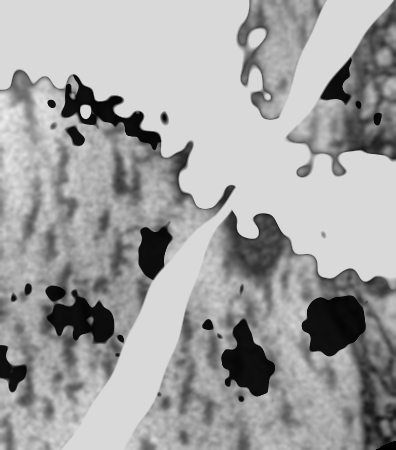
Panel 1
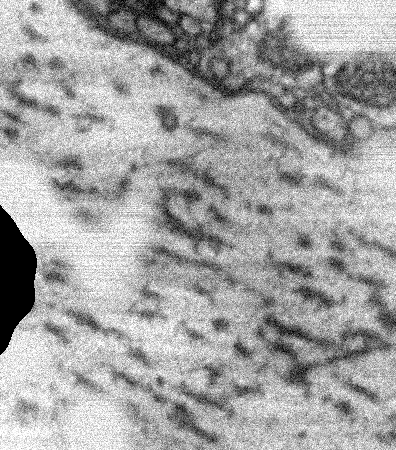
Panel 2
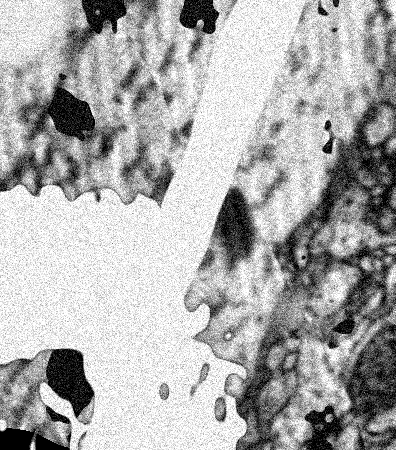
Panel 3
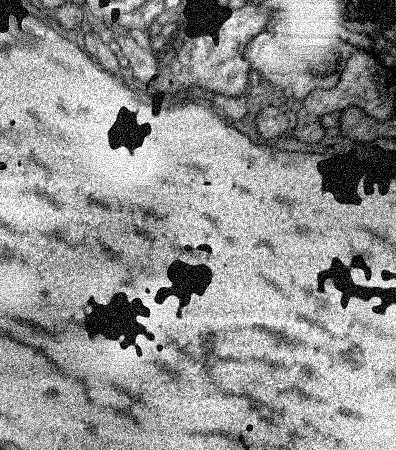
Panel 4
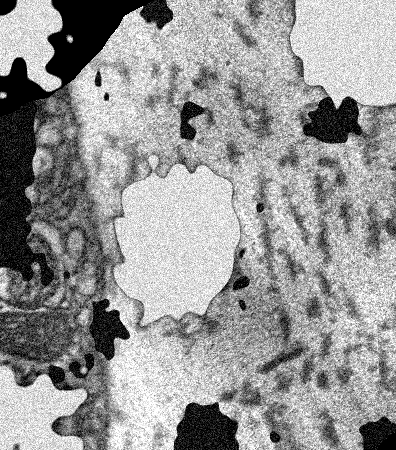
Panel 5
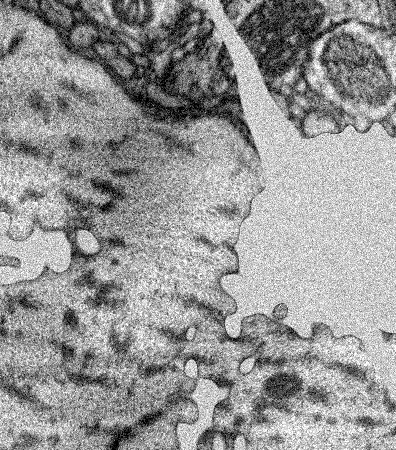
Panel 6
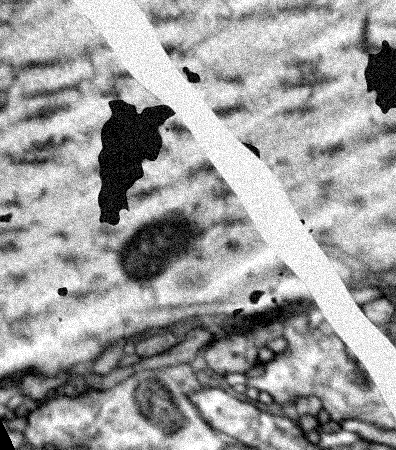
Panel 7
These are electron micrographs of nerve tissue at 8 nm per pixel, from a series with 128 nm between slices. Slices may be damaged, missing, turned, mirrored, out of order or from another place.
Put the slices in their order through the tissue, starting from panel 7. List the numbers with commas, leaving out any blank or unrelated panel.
7, 1, 3, 4, 6, 5, 2

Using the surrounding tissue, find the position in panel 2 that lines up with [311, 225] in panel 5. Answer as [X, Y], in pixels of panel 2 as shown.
[250, 345]

